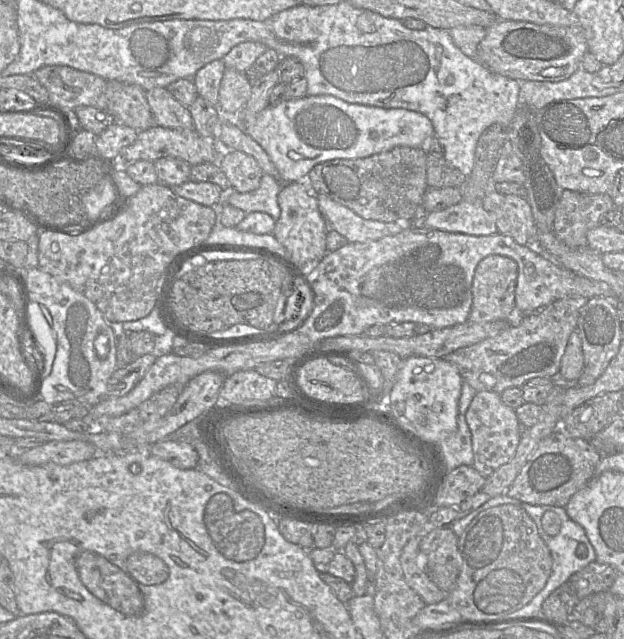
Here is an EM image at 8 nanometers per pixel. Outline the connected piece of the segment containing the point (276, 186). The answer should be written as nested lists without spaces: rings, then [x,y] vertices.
[[[264,173],[259,187],[253,191],[241,193],[232,187],[221,189],[220,205],[229,204],[243,210],[246,214],[264,212],[278,220],[281,214],[278,194],[282,187],[283,183]]]

